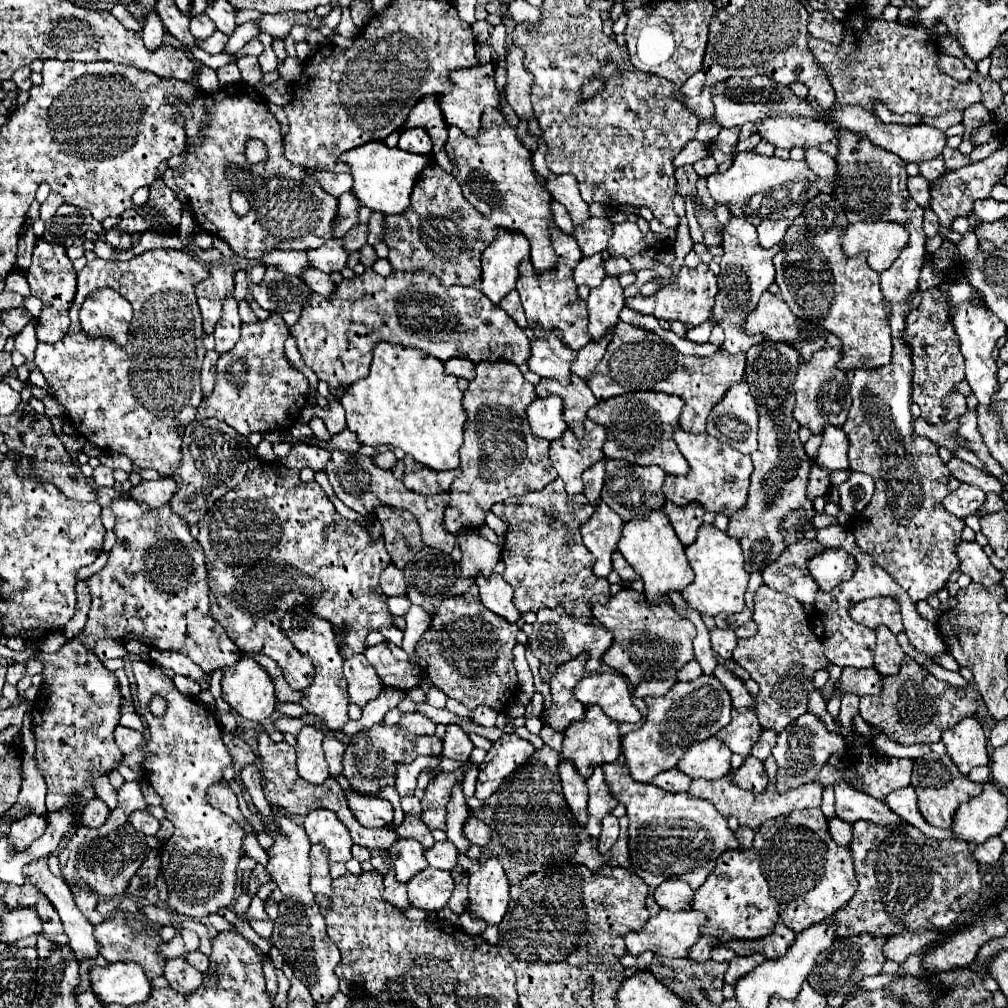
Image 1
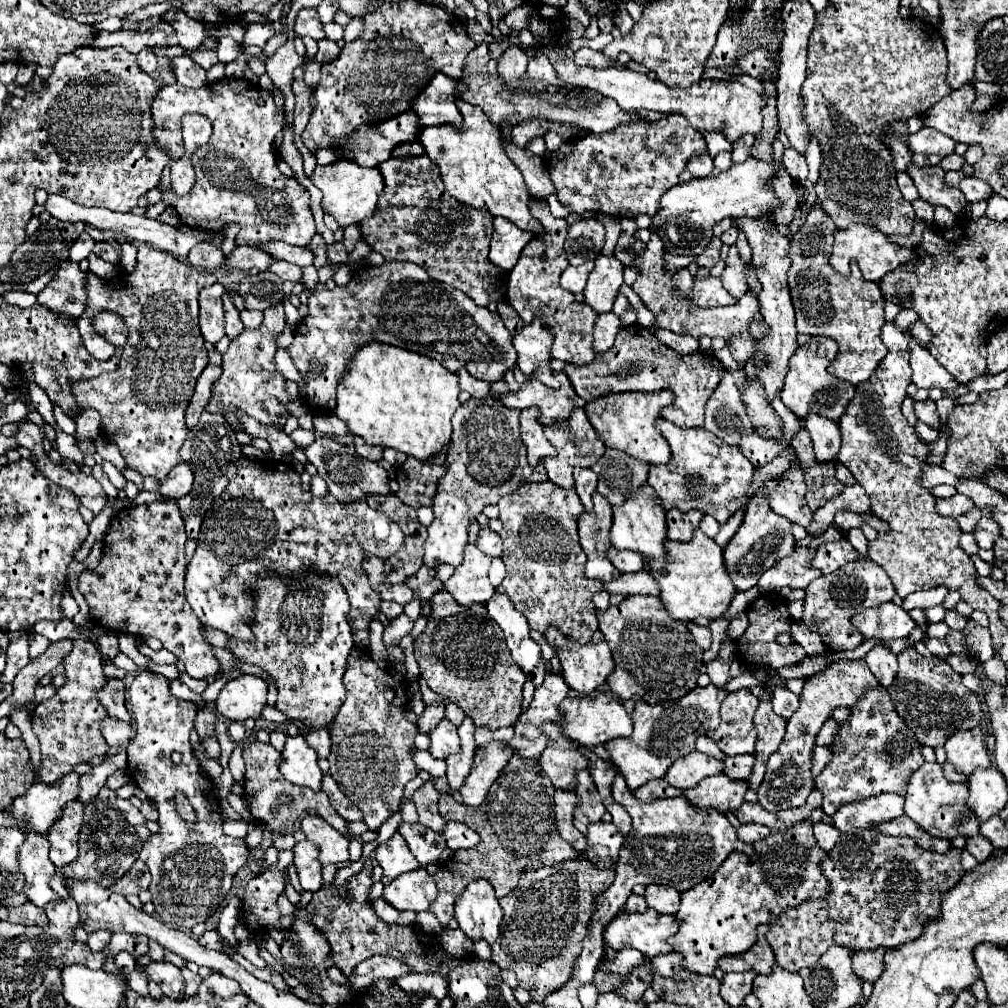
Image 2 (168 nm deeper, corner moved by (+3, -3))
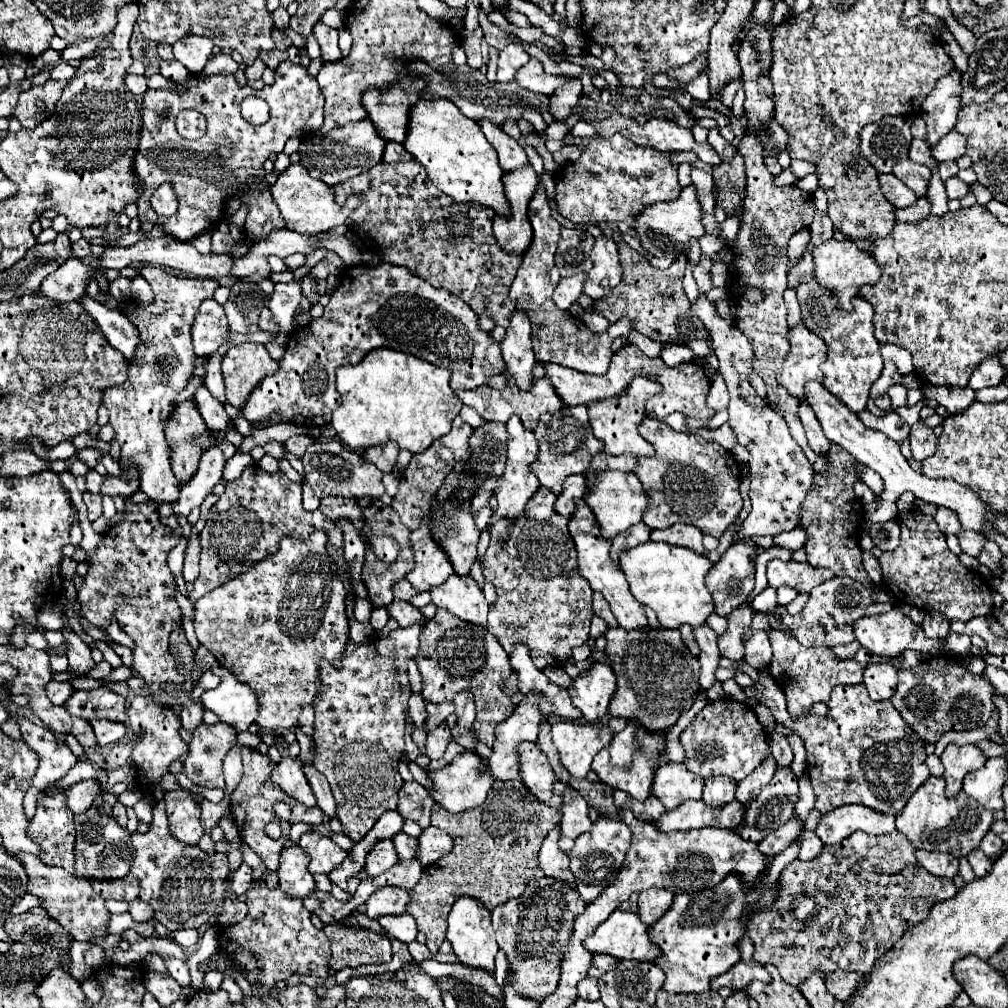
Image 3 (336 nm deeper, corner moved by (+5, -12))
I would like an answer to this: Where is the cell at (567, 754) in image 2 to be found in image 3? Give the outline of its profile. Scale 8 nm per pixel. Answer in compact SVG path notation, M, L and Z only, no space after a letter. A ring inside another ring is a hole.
M521 742L517 746L517 752L519 752L521 782L545 806L559 808L561 806L561 796L555 796L551 792L553 782L557 782L557 776L555 776L555 772L549 766L547 756L533 742Z

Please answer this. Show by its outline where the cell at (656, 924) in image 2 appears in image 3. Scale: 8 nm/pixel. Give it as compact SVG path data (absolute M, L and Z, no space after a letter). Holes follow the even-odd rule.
M613 912L591 936L583 940L589 952L609 954L617 960L655 960L659 948L651 944L647 924L631 912Z

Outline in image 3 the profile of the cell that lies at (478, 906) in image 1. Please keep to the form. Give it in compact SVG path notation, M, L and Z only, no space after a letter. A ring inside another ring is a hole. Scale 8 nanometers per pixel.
M461 896L455 900L455 906L449 912L449 928L447 928L447 940L457 956L457 960L465 966L471 968L481 968L485 972L493 972L495 964L493 958L499 950L495 936L493 936L493 926L491 926L491 912L481 908L477 900L471 900L469 896Z

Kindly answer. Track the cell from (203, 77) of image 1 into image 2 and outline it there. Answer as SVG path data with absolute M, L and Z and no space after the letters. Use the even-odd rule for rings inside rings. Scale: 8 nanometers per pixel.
M175 57L173 71L175 71L177 81L185 87L197 89L197 87L207 85L207 71L199 67L191 57Z

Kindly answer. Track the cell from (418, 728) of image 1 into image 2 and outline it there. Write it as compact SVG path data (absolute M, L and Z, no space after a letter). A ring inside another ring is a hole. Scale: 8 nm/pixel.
M439 703L439 705L427 705L425 711L423 711L423 715L417 719L417 729L419 729L421 733L429 733L429 731L433 731L433 729L437 727L437 723L439 723L443 717L445 717L445 707L443 707L443 703Z

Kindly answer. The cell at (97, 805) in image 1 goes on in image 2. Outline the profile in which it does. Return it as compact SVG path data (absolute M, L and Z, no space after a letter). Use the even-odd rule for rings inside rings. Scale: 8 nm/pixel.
M67 803L63 815L49 829L51 843L51 861L55 867L69 865L77 857L77 837L83 825L83 803Z

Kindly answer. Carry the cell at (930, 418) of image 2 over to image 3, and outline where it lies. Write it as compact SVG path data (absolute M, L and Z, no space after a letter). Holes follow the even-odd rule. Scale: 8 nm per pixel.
M917 422L911 426L909 442L911 442L913 458L921 462L921 460L933 456L935 446L937 446L937 436L933 434L933 428L927 428L923 422Z

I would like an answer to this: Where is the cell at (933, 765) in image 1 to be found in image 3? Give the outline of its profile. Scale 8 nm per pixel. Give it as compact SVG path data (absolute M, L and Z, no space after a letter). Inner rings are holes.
M929 776L925 784L921 784L921 788L917 788L917 792L909 798L903 812L897 814L897 830L905 834L915 848L927 852L945 852L957 858L979 848L979 842L989 832L991 822L993 814L987 808L981 808L981 804L969 800L965 792L947 798L943 778L935 776Z

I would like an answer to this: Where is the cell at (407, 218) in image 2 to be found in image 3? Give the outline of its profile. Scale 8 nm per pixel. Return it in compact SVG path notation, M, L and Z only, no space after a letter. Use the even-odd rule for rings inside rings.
M417 160L397 164L381 162L353 180L335 184L333 192L337 192L337 204L343 204L343 196L363 196L347 224L347 228L359 236L363 248L375 252L375 256L383 262L405 266L411 274L425 278L433 288L449 290L453 296L459 296L463 302L473 306L479 316L487 314L495 324L503 328L509 326L509 316L515 310L515 302L509 298L509 282L513 282L523 256L509 256L509 252L501 252L501 246L497 246L497 238L493 236L495 212L491 208L481 204L457 204L455 200L449 200L449 196L445 196L439 188L433 188L433 182Z

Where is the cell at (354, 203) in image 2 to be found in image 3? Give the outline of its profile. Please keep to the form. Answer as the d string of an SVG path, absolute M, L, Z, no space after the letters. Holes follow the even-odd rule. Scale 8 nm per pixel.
M291 164L277 178L275 186L271 186L271 196L281 212L281 218L285 220L287 228L301 232L301 234L315 234L315 232L327 232L331 228L337 228L337 226L345 224L345 220L351 216L351 212L361 204L361 196L349 196L345 206L339 206L335 202L335 194L331 190L331 186L309 176L309 172L301 164Z

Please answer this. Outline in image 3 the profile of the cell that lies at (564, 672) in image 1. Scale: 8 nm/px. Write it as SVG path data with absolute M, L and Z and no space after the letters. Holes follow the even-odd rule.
M537 692L527 694L521 704L513 712L513 722L509 724L509 718L497 724L497 740L493 742L491 750L493 754L485 760L485 768L493 780L517 780L519 778L519 754L517 744L523 740L535 742L539 734L541 722L547 720L537 710L537 702L541 696Z

